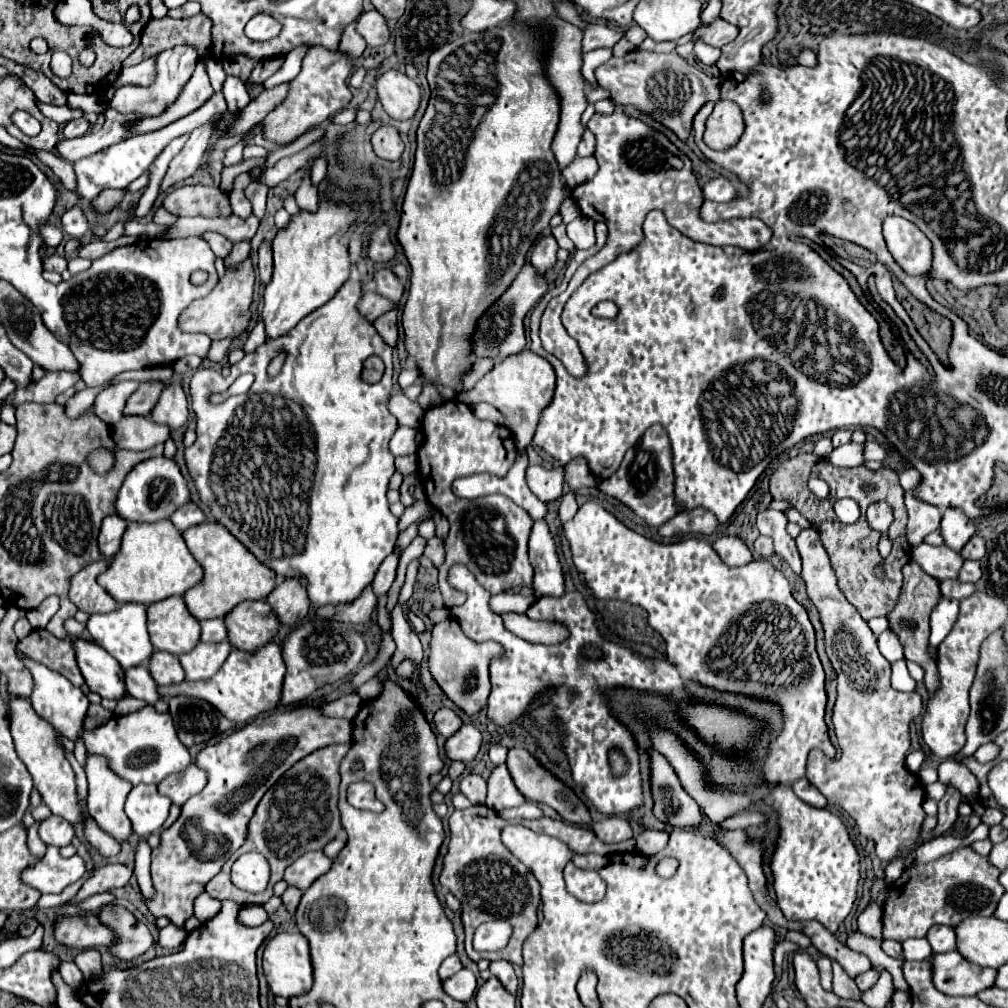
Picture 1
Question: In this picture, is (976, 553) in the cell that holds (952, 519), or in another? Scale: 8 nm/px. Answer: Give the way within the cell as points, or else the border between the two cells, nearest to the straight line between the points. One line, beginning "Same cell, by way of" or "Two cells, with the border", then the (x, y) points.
Two cells, with the border (960, 552), (962, 551), (962, 548), (964, 548), (964, 546), (968, 543), (968, 540), (971, 540), (972, 536), (975, 533), (977, 533)

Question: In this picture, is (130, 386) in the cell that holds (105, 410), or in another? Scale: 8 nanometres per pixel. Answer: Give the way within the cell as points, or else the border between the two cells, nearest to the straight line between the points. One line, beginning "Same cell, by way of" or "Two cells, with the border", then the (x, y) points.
Same cell, by way of (119, 398)

